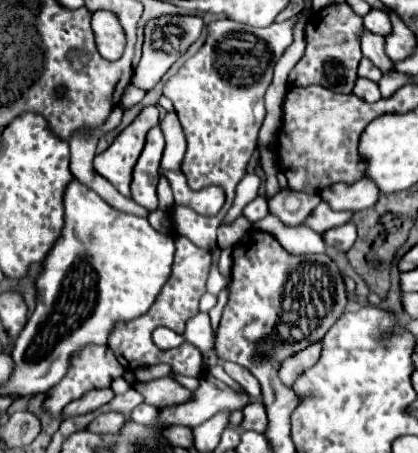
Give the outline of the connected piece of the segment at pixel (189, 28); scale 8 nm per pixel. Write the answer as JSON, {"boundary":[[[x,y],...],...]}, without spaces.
{"boundary":[[[180,16],[180,24],[184,24],[184,44],[196,42],[204,28],[204,22],[200,16]]]}

